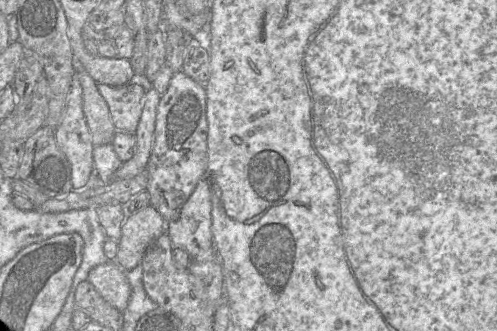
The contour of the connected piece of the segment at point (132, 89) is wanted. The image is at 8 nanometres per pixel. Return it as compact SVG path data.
M128 83L113 87L97 84L98 91L105 99L116 131L135 134L142 110L145 89L140 83Z

